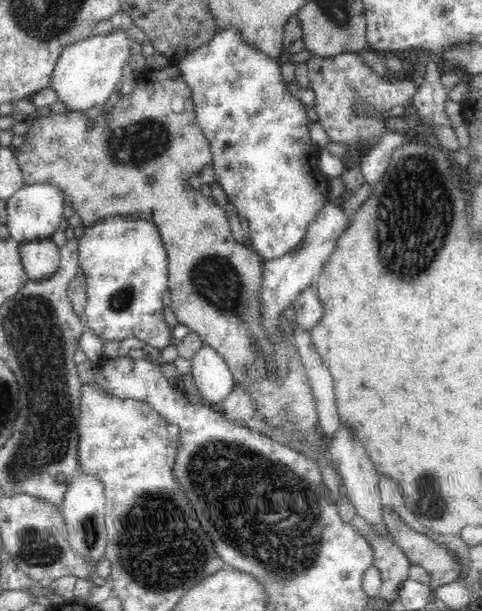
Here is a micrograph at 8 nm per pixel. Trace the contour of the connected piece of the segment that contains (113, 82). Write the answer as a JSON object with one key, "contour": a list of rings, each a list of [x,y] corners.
{"contour":[[[122,27],[106,35],[91,35],[85,40],[63,47],[57,64],[50,75],[49,84],[55,91],[56,98],[65,104],[66,112],[81,112],[102,106],[115,86],[121,81],[123,66],[128,64],[129,56],[137,50],[136,41],[127,35]]]}

